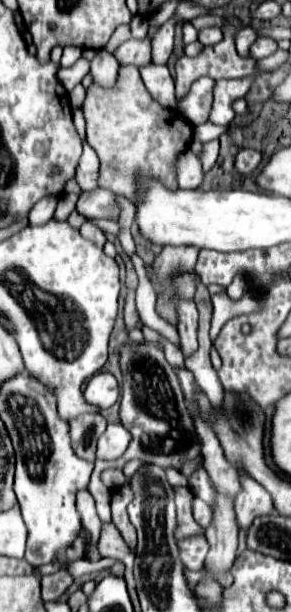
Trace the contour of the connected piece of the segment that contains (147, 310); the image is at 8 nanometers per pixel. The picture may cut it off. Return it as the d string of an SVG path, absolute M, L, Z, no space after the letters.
M133 254L131 261L138 276L135 302L140 320L146 326L164 335L174 345L180 347L181 344L177 329L156 313L157 295L148 279L143 260L137 254Z

